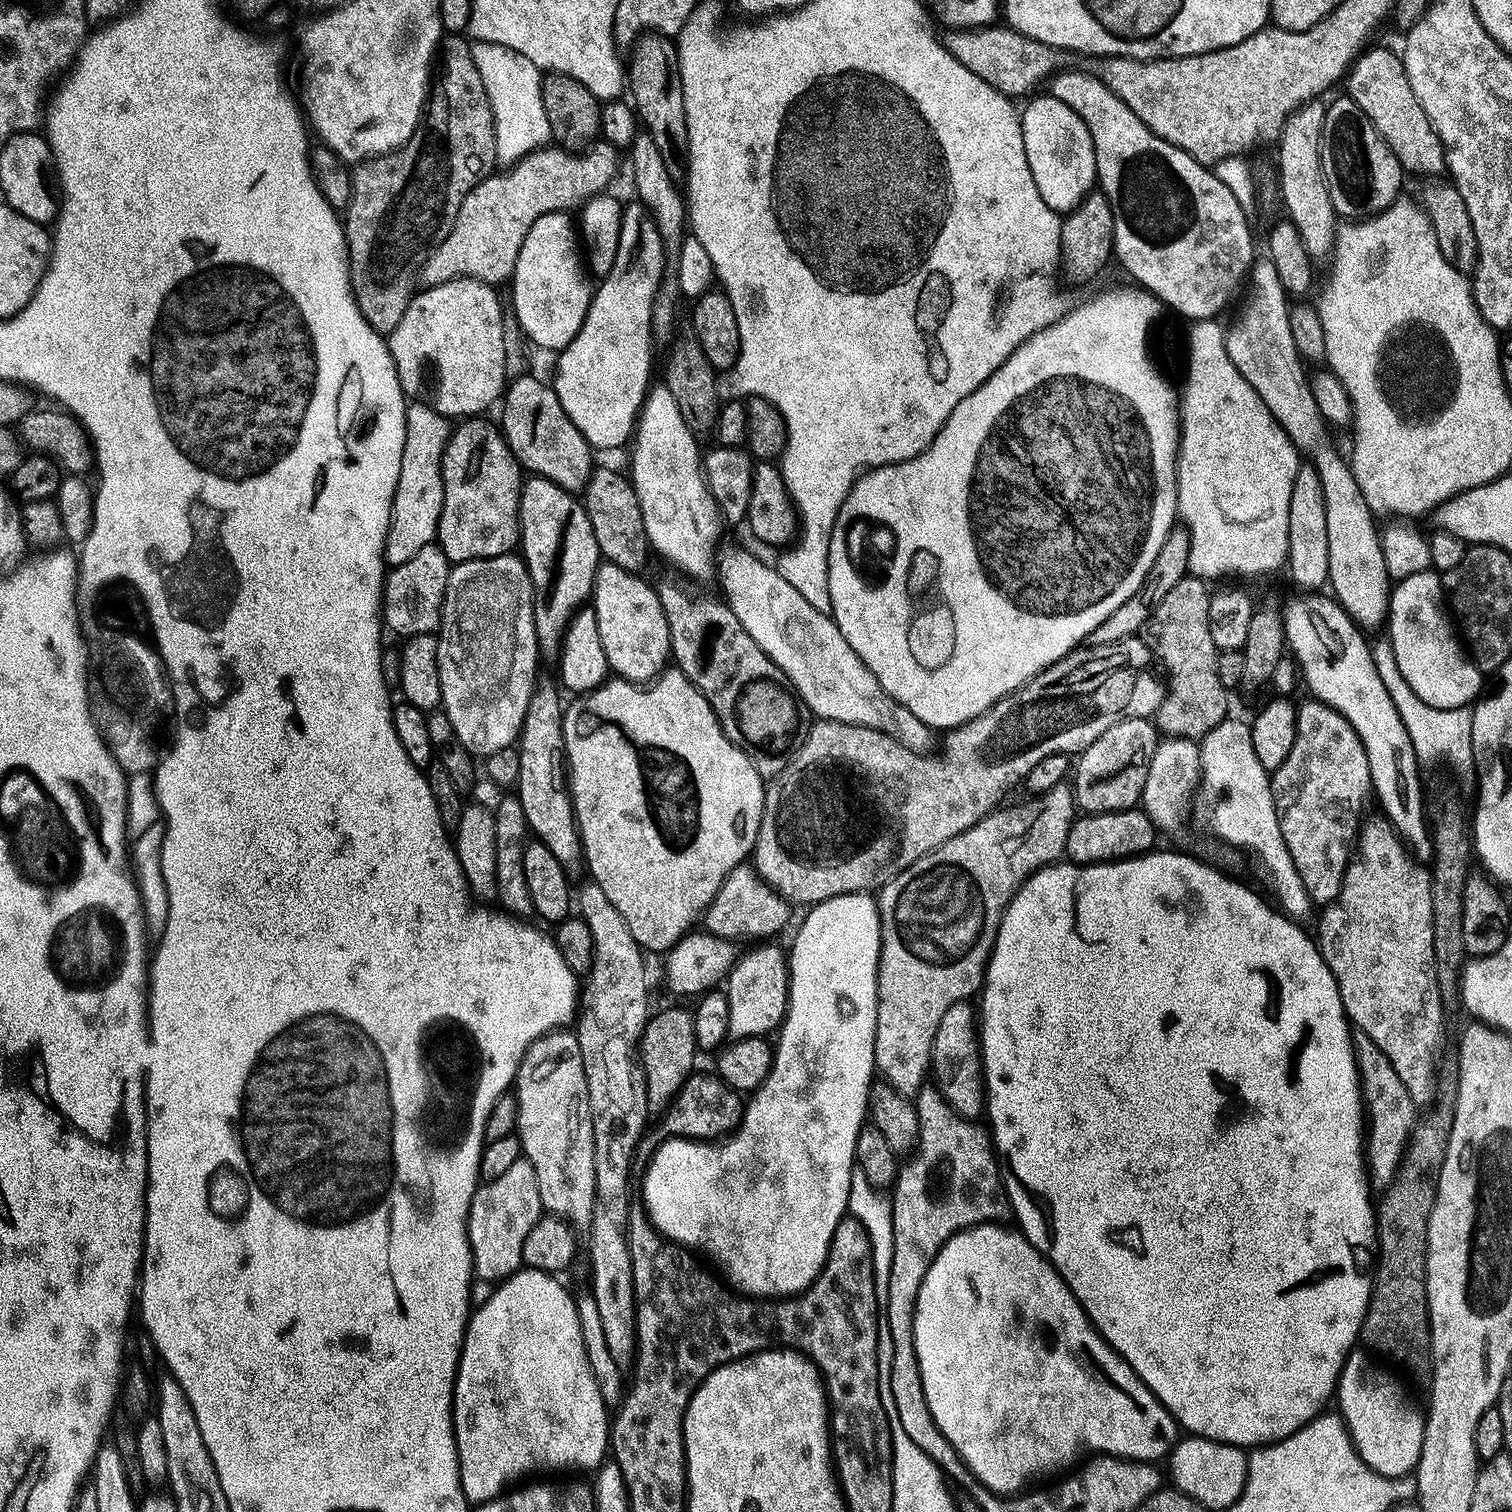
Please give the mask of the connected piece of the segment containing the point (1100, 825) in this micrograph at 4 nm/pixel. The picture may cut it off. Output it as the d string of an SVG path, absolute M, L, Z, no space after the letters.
M1140 806L1118 809L1116 812L1084 814L1073 819L1064 856L1073 864L1107 864L1113 860L1127 860L1129 856L1143 856L1153 851L1157 847L1156 835L1156 823Z

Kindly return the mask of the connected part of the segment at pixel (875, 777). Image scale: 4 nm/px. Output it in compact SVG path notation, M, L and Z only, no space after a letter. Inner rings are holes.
M1139 635L1131 636L1118 642L1110 642L1102 646L1077 646L1067 652L1061 660L1054 662L1049 668L1043 668L1032 680L1026 681L1021 688L1011 692L1009 696L1002 699L993 707L988 708L978 718L970 722L960 724L956 728L945 731L944 752L948 760L939 760L933 754L921 754L902 746L894 738L882 734L878 730L870 730L866 726L854 726L846 722L834 722L833 720L817 719L808 729L808 736L802 742L802 746L793 754L788 761L788 766L781 770L778 775L767 781L764 790L764 809L760 819L760 829L756 835L756 846L754 849L754 867L756 873L763 878L775 892L779 892L785 900L793 905L806 904L813 906L822 903L826 899L834 898L836 895L850 895L852 893L871 893L888 883L893 876L897 876L906 866L910 866L918 858L926 853L933 852L938 846L942 846L950 838L970 830L970 826L981 823L984 815L991 813L994 804L988 799L992 792L999 788L1008 788L1015 780L1023 781L1038 766L1038 762L1049 757L1050 754L1062 753L1072 756L1083 752L1098 736L1114 726L1115 723L1124 719L1144 717L1155 717L1156 711L1162 706L1166 691L1166 680L1158 667L1158 661L1152 652L1145 646ZM1000 744L1026 744L1022 748L1023 756L1004 756L996 754Z

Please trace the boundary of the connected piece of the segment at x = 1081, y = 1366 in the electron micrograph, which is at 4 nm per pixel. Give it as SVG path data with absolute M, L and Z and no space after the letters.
M999 1223L976 1224L964 1228L948 1237L948 1241L936 1252L932 1264L926 1270L924 1280L920 1283L920 1293L914 1297L916 1313L911 1313L912 1333L916 1347L916 1361L920 1367L922 1390L934 1414L938 1430L954 1446L963 1467L973 1477L980 1479L983 1487L997 1494L1016 1494L1031 1482L1035 1476L1044 1476L1047 1472L1056 1472L1067 1464L1072 1464L1083 1452L1119 1456L1129 1460L1156 1462L1169 1455L1170 1449L1177 1443L1178 1425L1164 1405L1153 1396L1145 1384L1140 1381L1135 1370L1108 1345L1108 1341L1097 1332L1096 1327L1084 1312L1084 1307L1068 1288L1068 1283L1060 1271L1047 1260L1019 1231L1011 1232Z

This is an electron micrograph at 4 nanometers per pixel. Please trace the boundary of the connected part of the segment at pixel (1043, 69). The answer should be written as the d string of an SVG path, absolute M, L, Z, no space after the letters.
M996 27L953 28L945 31L942 43L944 49L954 59L962 62L962 66L966 66L966 70L978 74L978 78L982 78L987 84L994 86L1006 97L1017 98L1016 96L1024 95L1027 97L1029 94L1035 93L1039 89L1036 87L1040 83L1041 87L1057 72L1067 69L1071 65L1068 63L1074 60L1073 53L1043 44L1029 36L1023 36L1015 28Z

